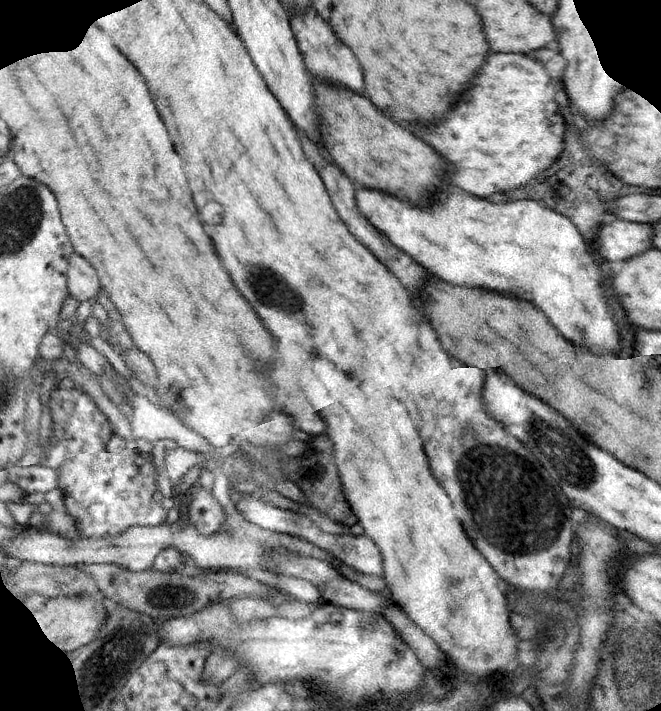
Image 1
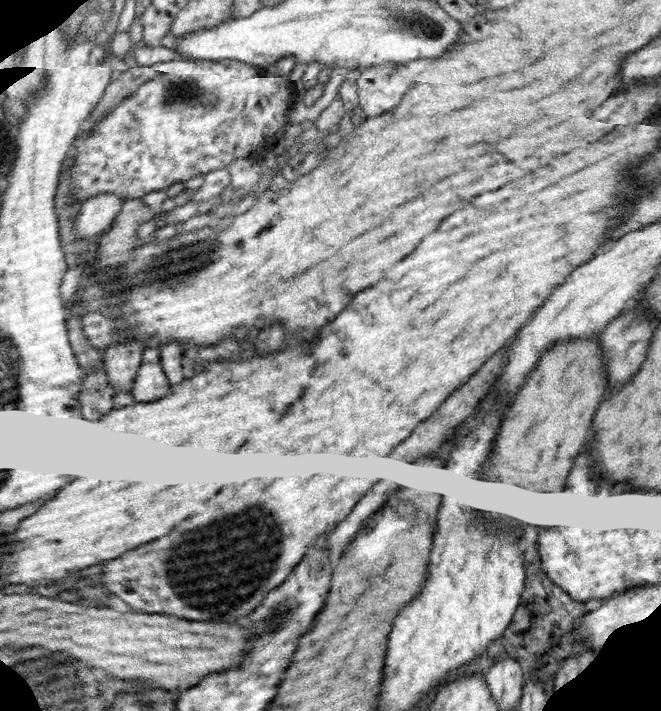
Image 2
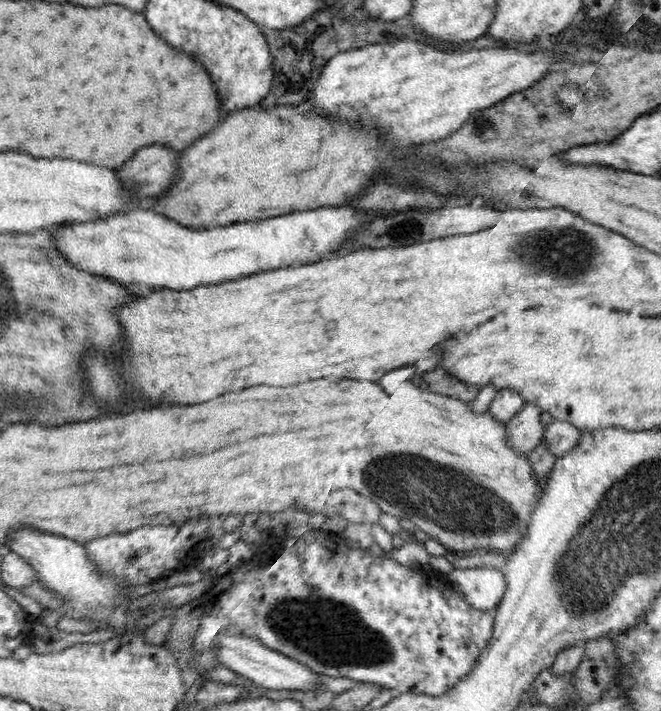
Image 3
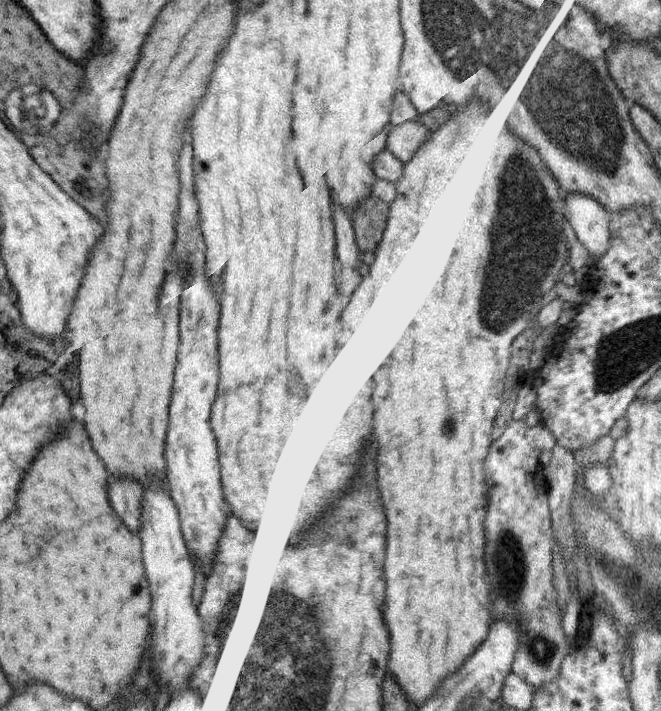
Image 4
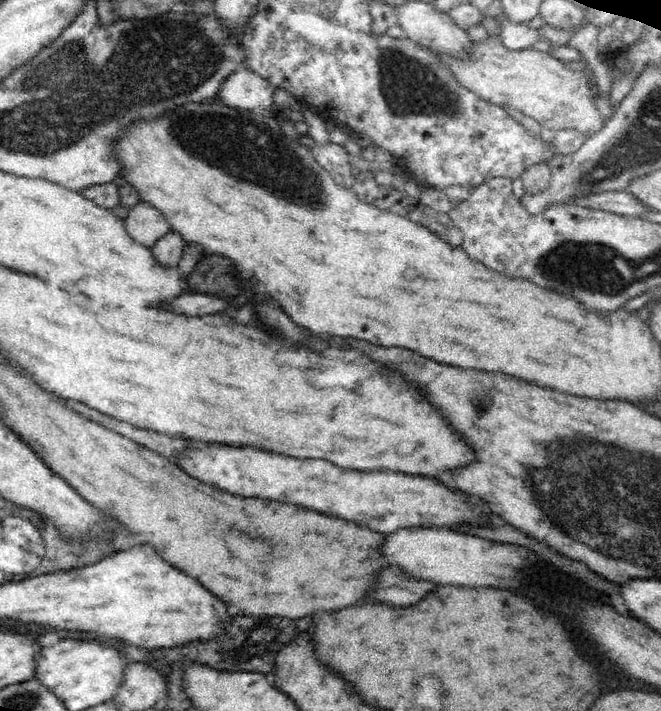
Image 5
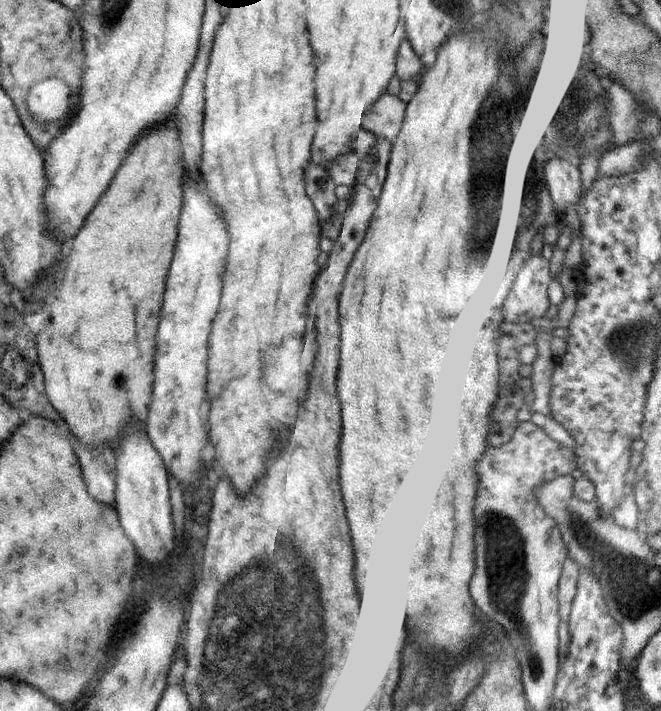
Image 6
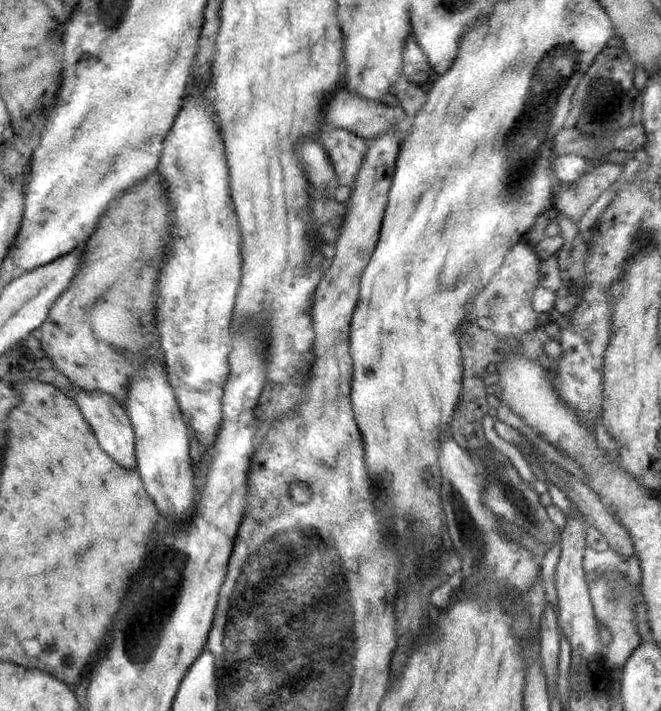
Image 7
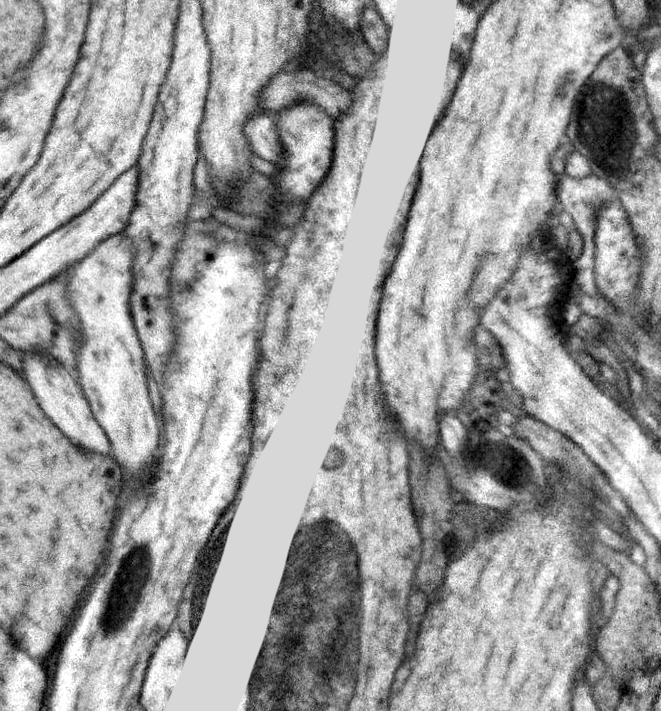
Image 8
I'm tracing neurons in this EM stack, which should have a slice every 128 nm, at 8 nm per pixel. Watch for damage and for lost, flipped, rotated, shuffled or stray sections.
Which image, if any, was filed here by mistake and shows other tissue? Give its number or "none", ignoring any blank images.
none

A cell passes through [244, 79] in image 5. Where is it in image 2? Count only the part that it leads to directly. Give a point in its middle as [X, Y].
[96, 215]

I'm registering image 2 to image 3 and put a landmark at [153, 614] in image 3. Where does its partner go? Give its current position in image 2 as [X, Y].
[305, 46]

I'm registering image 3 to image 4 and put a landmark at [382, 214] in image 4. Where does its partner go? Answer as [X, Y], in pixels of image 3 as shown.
[466, 390]

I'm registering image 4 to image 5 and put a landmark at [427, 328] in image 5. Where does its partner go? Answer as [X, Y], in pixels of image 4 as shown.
[407, 448]

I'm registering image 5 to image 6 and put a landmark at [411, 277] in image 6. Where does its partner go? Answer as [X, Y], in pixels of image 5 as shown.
[307, 249]

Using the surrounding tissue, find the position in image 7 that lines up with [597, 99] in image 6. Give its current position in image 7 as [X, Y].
[617, 106]

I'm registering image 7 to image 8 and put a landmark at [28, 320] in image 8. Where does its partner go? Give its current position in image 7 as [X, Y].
[58, 327]

